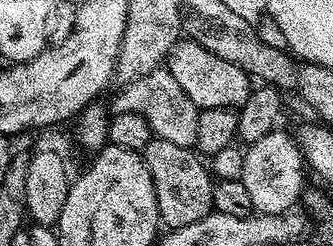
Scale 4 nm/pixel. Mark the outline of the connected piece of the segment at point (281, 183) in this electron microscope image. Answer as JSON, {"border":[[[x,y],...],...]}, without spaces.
{"border":[[[276,128],[261,140],[249,143],[245,147],[246,155],[239,148],[241,147],[233,145],[214,154],[210,160],[211,173],[219,181],[241,180],[252,196],[252,204],[257,213],[285,214],[286,211],[295,209],[308,186],[306,159],[302,156],[295,135],[285,134],[282,128]]]}

